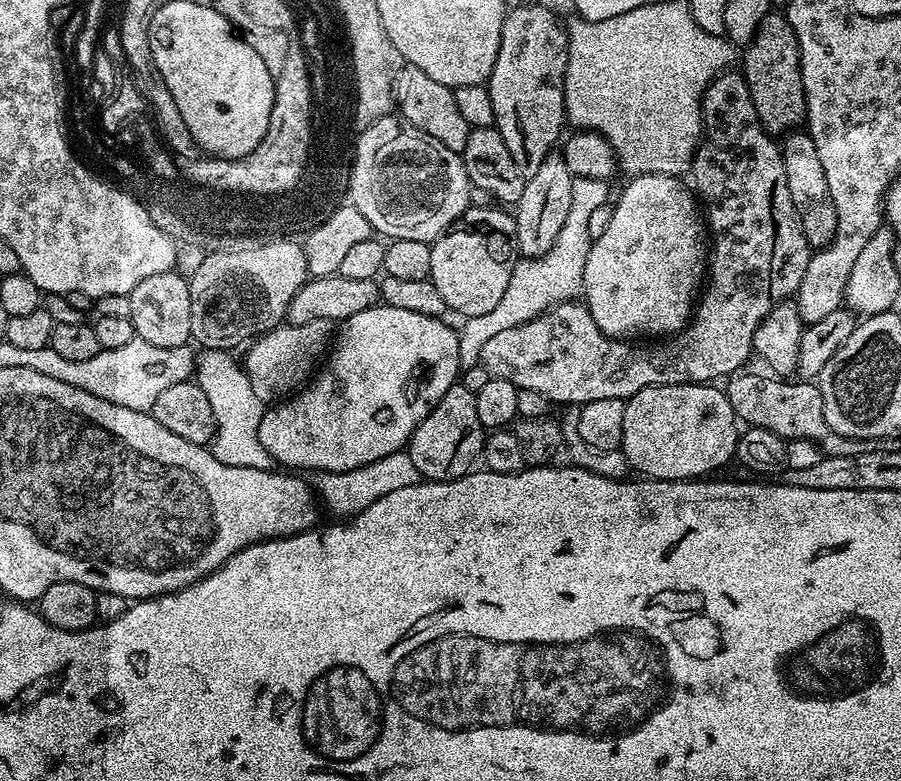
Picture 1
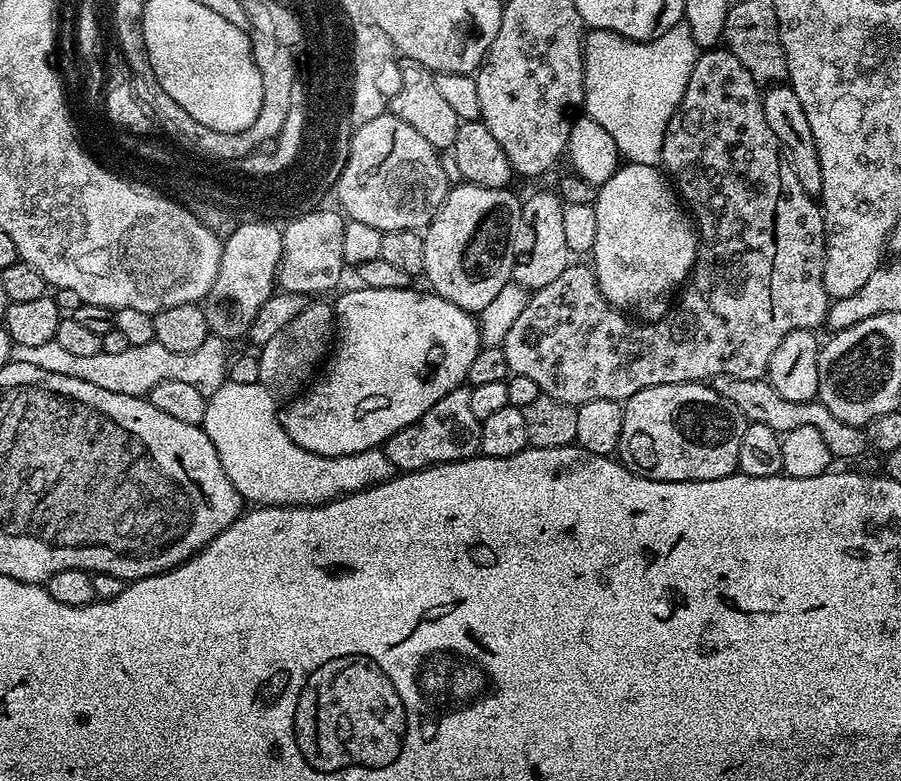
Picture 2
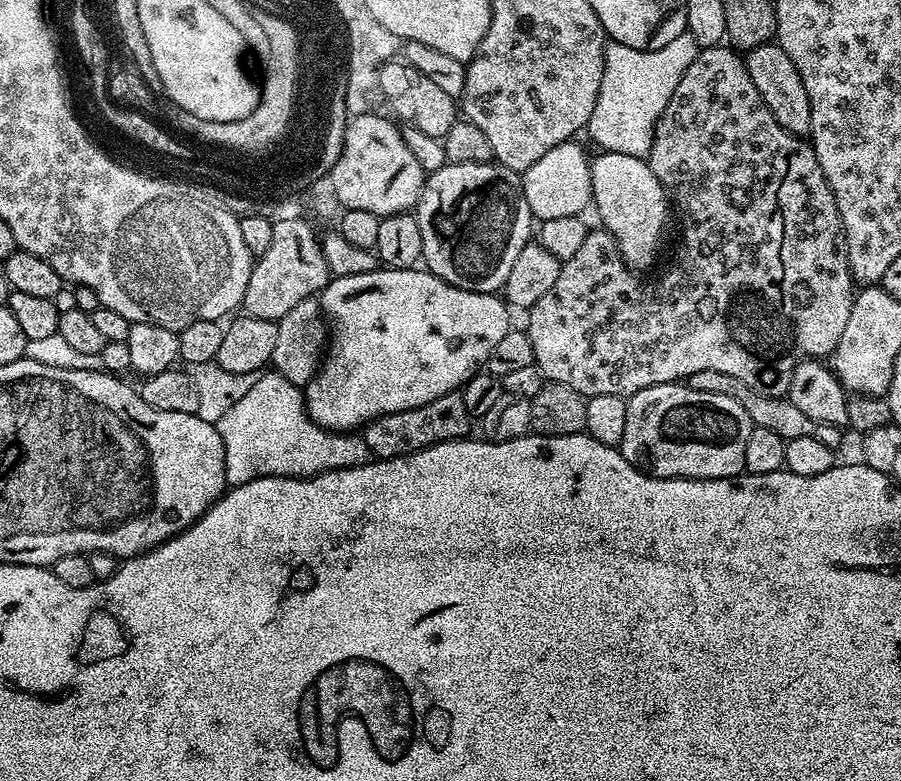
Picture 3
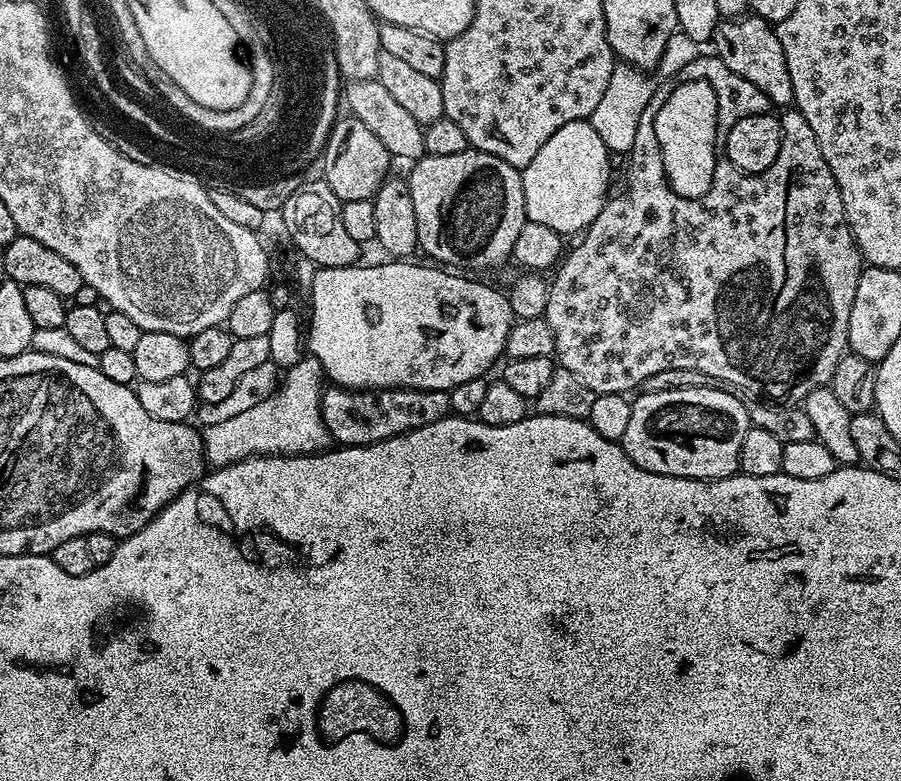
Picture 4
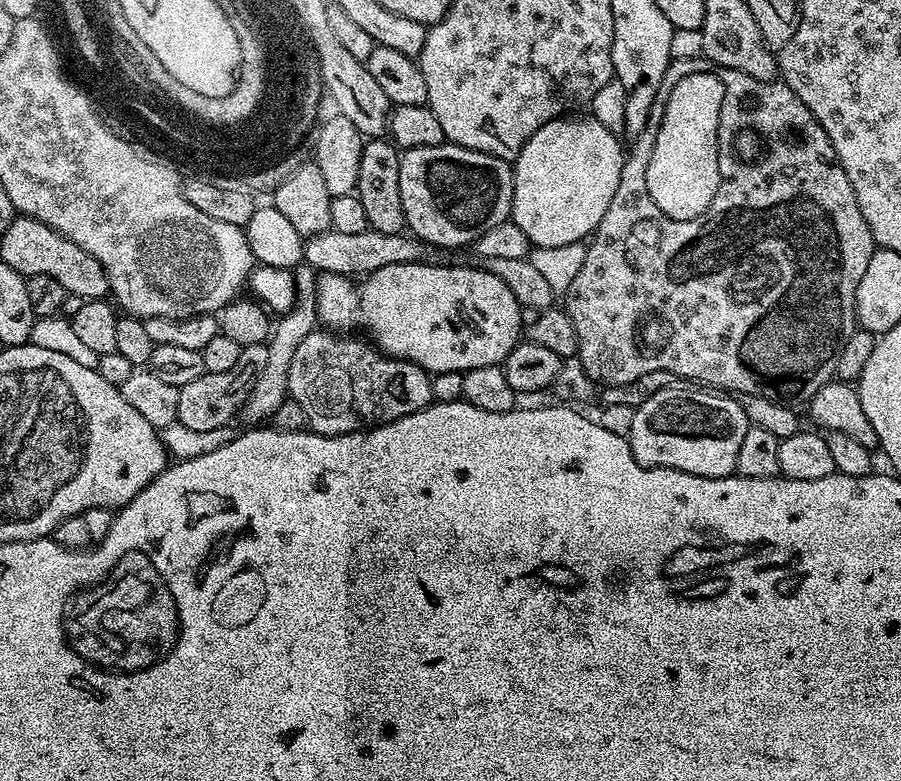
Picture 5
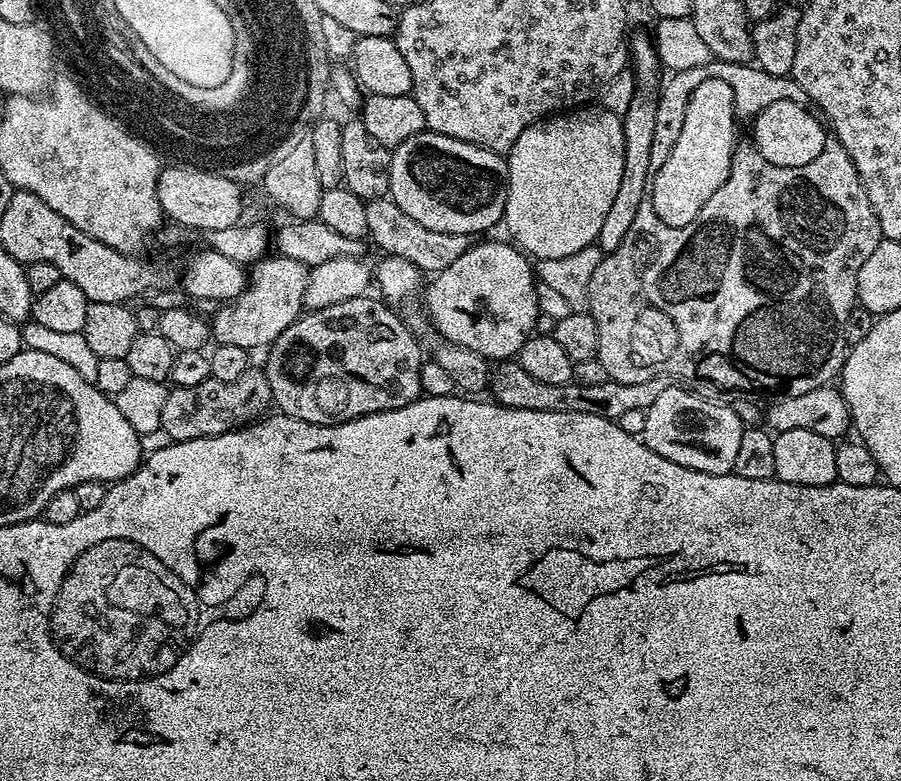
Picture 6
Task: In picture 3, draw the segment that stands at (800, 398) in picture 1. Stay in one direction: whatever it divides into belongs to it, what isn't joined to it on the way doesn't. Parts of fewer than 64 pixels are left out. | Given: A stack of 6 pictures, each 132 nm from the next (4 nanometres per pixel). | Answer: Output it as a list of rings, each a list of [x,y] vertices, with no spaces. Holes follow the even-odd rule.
[[[698,370],[698,374],[688,376],[686,383],[690,390],[702,390],[702,394],[722,394],[726,398],[734,398],[734,402],[738,402],[738,406],[742,406],[746,414],[750,414],[755,427],[774,430],[774,434],[778,434],[786,442],[794,438],[814,438],[836,450],[844,440],[845,433],[841,429],[830,426],[826,422],[814,422],[814,418],[802,414],[802,410],[798,410],[794,402],[790,402],[783,396],[770,398],[757,392],[749,392],[747,386],[738,382],[738,378],[730,374],[722,374],[718,370]]]

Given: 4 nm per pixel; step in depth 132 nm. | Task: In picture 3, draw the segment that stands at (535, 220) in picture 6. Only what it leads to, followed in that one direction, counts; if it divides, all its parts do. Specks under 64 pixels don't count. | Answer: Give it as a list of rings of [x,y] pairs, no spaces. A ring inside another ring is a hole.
[[[576,142],[554,146],[534,166],[522,173],[522,183],[526,202],[537,221],[567,216],[580,216],[584,207],[589,207],[592,199],[592,166],[589,153],[584,153]]]

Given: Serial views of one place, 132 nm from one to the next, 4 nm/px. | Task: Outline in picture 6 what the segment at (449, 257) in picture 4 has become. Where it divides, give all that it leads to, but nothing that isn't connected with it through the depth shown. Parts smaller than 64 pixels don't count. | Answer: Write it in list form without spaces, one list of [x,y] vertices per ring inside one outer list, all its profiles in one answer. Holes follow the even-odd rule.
[[[425,130],[414,134],[414,138],[406,138],[406,142],[391,149],[391,154],[388,187],[390,199],[419,225],[439,233],[468,234],[475,237],[478,232],[484,232],[503,221],[508,193],[508,166],[501,153]]]

